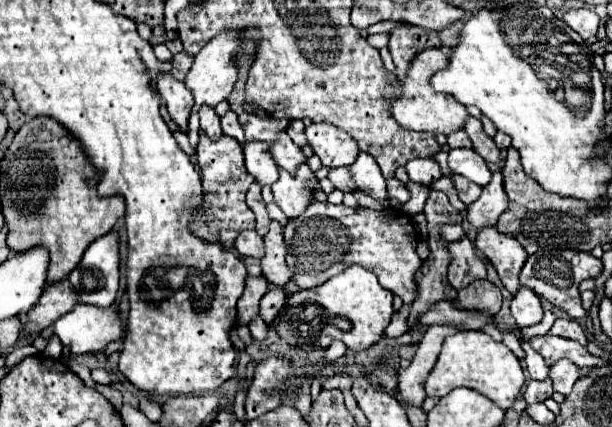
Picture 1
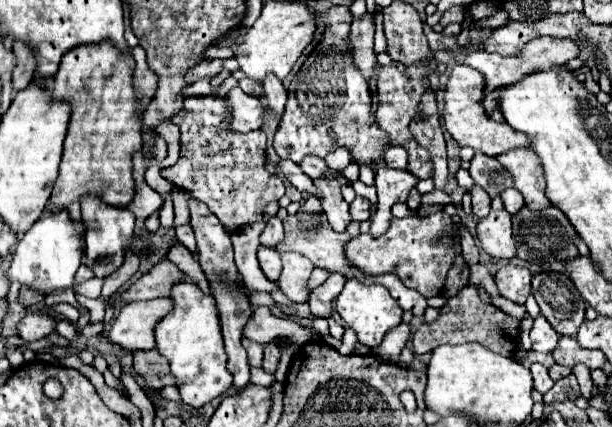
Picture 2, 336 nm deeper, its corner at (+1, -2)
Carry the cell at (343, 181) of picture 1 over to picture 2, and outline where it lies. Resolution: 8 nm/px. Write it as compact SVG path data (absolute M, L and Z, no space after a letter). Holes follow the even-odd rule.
M357 196L357 198L351 202L351 216L353 216L355 220L363 222L363 220L367 220L367 218L371 216L371 214L369 214L369 208L371 208L371 202L365 200L365 198L361 198L361 196Z

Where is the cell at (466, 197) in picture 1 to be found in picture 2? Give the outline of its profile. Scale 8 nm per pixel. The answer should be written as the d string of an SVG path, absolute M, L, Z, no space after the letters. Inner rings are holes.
M473 186L471 190L471 208L473 208L473 214L477 218L485 218L491 210L491 198L487 192L483 192L483 188L479 186Z

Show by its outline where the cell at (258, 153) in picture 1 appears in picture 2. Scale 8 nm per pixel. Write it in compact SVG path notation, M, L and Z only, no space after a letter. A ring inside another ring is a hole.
M267 76L267 80L263 80L263 90L265 90L265 102L267 102L269 114L273 118L281 118L285 112L287 90L279 82L279 78L275 78L275 76Z

